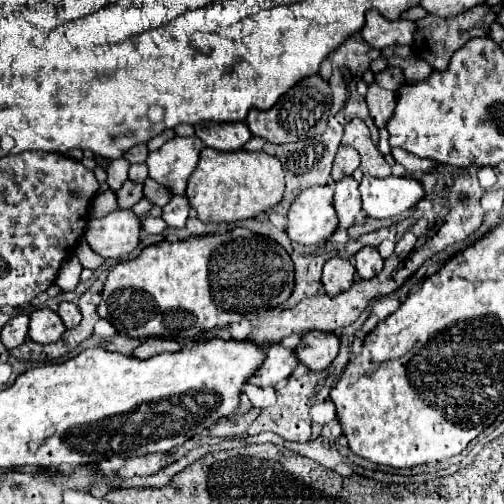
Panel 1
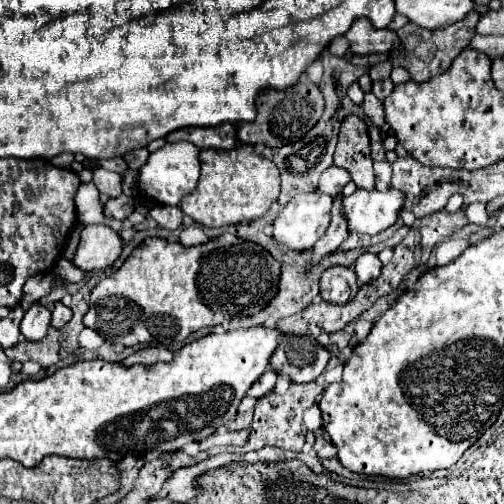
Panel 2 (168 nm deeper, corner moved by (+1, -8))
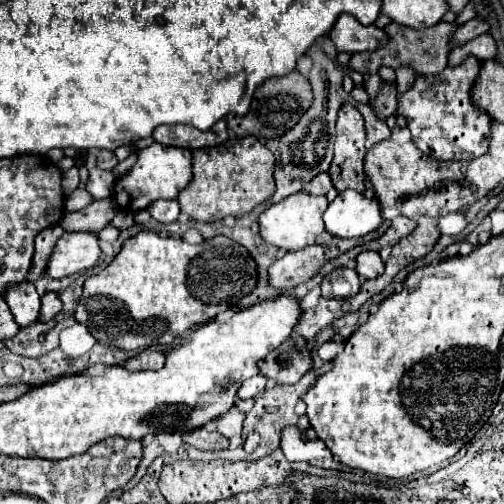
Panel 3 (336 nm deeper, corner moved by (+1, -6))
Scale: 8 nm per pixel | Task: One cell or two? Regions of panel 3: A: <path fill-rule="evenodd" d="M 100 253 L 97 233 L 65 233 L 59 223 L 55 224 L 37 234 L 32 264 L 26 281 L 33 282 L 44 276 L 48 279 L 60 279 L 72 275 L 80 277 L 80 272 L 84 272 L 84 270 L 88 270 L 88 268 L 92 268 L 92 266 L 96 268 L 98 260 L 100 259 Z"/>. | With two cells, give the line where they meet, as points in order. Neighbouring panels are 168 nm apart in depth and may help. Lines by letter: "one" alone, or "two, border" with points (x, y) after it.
A: two, border (65, 233), (54, 243), (45, 261), (43, 270), (45, 275)

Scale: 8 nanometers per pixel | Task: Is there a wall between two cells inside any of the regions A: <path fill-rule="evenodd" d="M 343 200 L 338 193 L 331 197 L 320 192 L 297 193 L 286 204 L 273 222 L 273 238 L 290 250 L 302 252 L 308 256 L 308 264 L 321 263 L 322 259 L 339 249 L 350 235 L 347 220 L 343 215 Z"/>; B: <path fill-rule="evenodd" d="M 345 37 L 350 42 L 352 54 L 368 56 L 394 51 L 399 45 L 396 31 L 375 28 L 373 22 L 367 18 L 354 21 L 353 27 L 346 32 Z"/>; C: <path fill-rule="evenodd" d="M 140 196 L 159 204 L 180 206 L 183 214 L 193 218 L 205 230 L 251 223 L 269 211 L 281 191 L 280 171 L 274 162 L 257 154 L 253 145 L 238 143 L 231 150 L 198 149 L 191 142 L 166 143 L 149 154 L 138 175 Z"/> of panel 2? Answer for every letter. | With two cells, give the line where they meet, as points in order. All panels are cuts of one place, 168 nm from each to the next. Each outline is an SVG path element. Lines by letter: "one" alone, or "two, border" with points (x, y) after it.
A: two, border (333, 197), (329, 225), (325, 233), (307, 254)
B: one
C: two, border (200, 150), (198, 154), (199, 175), (196, 185), (179, 204)

